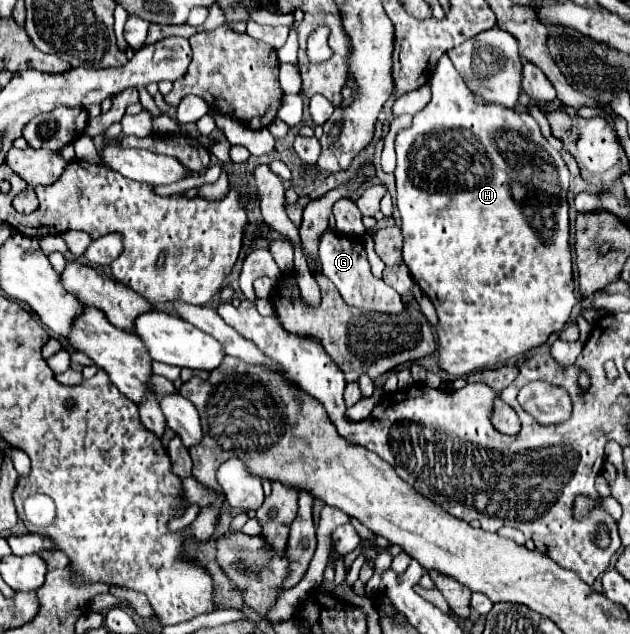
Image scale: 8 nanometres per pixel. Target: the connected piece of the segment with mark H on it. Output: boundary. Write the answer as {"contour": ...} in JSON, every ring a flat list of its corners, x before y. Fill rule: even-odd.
{"contour":[[442,57,438,61,436,73,432,73,430,79,432,87,432,101,414,115,412,125,408,129,402,129,396,139,394,139,394,151,398,157,398,165,394,171,396,177,396,205,402,217,402,237,404,237,404,247,402,247,402,257,404,263,416,281,416,285,428,295,432,305,436,307,438,313,438,323,436,323,436,337,438,337,438,347,436,347,436,363,442,371,462,377,472,371,480,369,494,369,500,367,502,361,508,361,516,355,524,355,534,347,540,347,546,343,546,339,552,333,558,333,564,329,572,307,578,303,574,295,574,273,572,273,572,253,570,253,570,227,568,227,568,181,570,181,570,171,562,159,562,155,550,147,550,143,544,139,540,133,538,123,516,109,506,109,500,105,482,105,474,101,472,91,466,89,464,79,456,73,452,61],[516,189,520,189,522,199,516,197]]}

